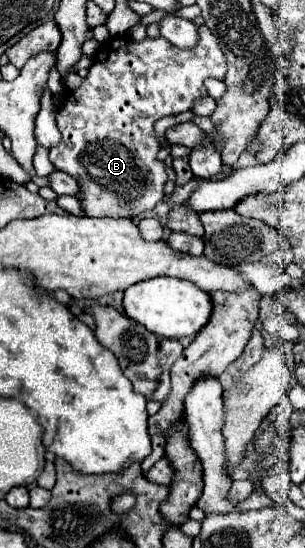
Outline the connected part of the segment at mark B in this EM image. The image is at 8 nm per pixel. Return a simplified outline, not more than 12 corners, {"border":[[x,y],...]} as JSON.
{"border":[[129,36],[101,44],[57,112],[57,170],[85,216],[165,198],[155,122],[207,96],[225,56]]}

